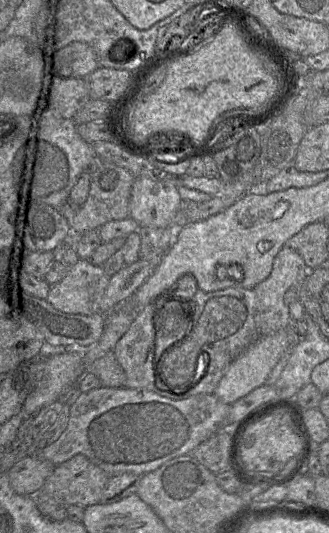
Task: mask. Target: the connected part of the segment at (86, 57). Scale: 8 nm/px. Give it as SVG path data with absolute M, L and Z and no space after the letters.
M74 41L54 52L49 78L54 75L87 78L98 67L95 51L85 42Z

